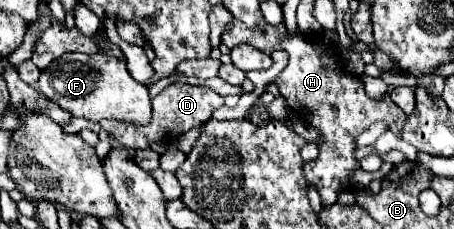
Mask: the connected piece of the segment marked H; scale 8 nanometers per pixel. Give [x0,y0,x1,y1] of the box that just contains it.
[222,19,408,207]

